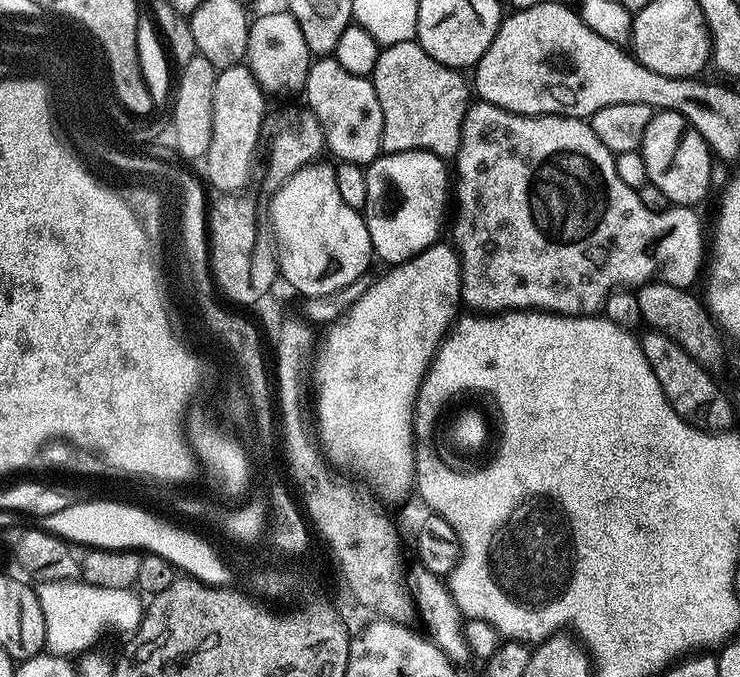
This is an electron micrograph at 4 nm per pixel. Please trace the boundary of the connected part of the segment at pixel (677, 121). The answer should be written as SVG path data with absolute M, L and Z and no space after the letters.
M653 111L638 150L642 154L642 162L646 164L648 183L658 186L658 190L666 194L669 205L696 206L707 194L712 184L714 156L702 134L698 134L698 130L682 118L682 114Z

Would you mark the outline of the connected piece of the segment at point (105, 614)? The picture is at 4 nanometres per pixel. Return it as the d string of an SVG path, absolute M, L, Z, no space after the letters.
M79 578L43 582L36 588L36 597L46 622L44 646L47 655L65 658L79 657L91 649L95 645L92 643L106 628L118 628L125 634L135 632L146 607L139 591L132 588L106 590L106 586L90 586Z

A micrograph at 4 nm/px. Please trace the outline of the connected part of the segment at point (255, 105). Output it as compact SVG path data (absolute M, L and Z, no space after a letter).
M243 63L233 68L221 68L214 82L214 106L212 107L212 133L210 146L202 167L208 180L220 194L236 194L248 184L252 172L252 159L256 156L256 143L261 143L266 109L265 92L260 89L249 67Z

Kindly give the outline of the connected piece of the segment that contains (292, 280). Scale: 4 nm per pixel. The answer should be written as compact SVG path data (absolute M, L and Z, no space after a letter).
M313 162L271 193L270 236L276 240L279 275L301 297L334 294L373 266L370 232L357 209L346 206L334 182L335 167Z

